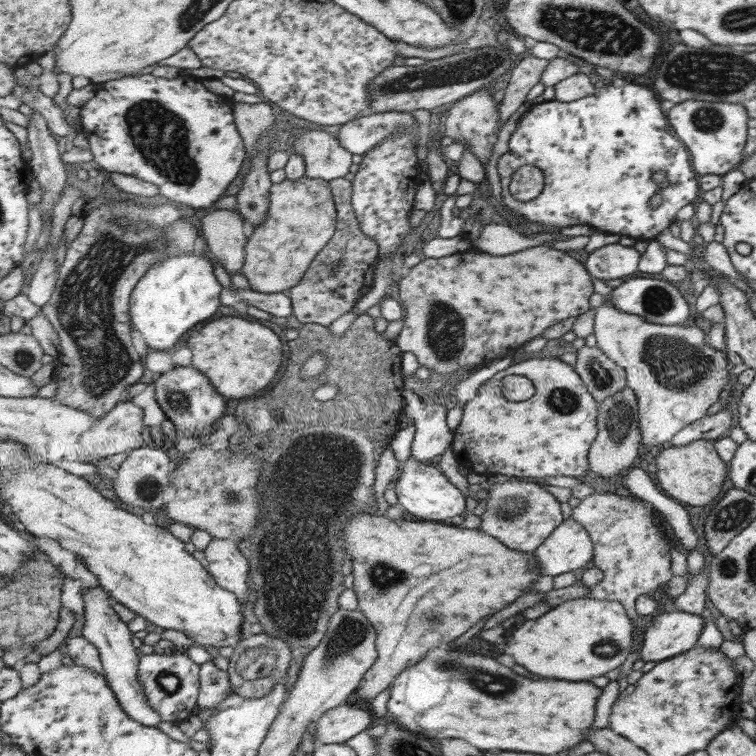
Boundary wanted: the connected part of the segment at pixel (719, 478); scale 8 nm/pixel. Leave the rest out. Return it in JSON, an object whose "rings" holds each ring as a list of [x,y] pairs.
{"rings":[[[700,439],[681,447],[670,447],[659,452],[650,462],[652,478],[659,489],[692,511],[709,504],[719,494],[727,474],[725,463],[714,452],[712,444]]]}

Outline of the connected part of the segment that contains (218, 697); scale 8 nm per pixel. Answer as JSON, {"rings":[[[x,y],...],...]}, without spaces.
{"rings":[[[212,660],[200,665],[200,707],[216,708],[227,698],[231,686],[227,671],[220,670]]]}

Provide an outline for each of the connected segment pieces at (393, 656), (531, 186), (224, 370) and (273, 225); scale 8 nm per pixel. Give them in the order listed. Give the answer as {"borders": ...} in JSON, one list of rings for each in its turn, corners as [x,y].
{"borders":[[[[379,512],[375,516],[367,516],[367,514],[359,514],[353,518],[353,524],[349,524],[345,528],[345,544],[349,546],[349,554],[353,556],[353,562],[355,562],[355,590],[357,590],[357,596],[359,596],[359,606],[361,612],[369,619],[369,622],[376,628],[377,640],[376,645],[379,651],[379,658],[377,662],[369,669],[369,672],[365,675],[364,680],[361,681],[360,688],[358,688],[357,696],[359,700],[366,700],[368,703],[383,690],[390,688],[396,681],[396,678],[400,676],[402,672],[405,672],[410,666],[415,666],[418,662],[421,662],[426,658],[426,654],[429,654],[437,648],[439,645],[449,644],[454,640],[457,640],[459,636],[463,636],[465,632],[469,632],[481,618],[487,618],[489,614],[495,614],[503,608],[507,608],[509,604],[513,604],[513,600],[521,598],[527,588],[531,589],[533,582],[539,578],[544,572],[540,567],[540,562],[534,553],[526,553],[520,550],[511,550],[508,546],[505,546],[504,542],[501,542],[493,535],[478,529],[461,528],[458,525],[451,525],[448,522],[442,521],[407,521],[407,520],[389,520],[389,518],[383,518]]],[[[528,164],[522,166],[515,174],[512,184],[509,185],[510,193],[521,202],[535,200],[545,188],[544,172]]],[[[225,316],[214,321],[209,321],[206,325],[198,328],[199,332],[195,336],[191,336],[185,345],[193,352],[192,366],[207,375],[211,383],[216,389],[228,399],[245,398],[245,396],[253,396],[257,392],[263,392],[265,388],[269,388],[277,374],[279,368],[283,366],[283,358],[285,358],[285,350],[283,350],[283,342],[281,338],[267,326],[257,324],[257,322],[249,322],[243,318],[235,318],[235,316]]],[[[305,174],[296,181],[285,178],[280,183],[275,183],[271,189],[269,208],[264,224],[261,223],[256,227],[249,228],[242,274],[254,291],[265,294],[289,293],[301,282],[318,254],[332,241],[336,234],[337,225],[338,210],[329,181],[309,178]]]]}

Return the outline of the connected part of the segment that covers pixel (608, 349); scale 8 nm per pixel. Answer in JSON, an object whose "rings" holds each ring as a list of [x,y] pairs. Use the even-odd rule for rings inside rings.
{"rings":[[[601,278],[593,279],[596,292],[608,298],[605,305],[599,306],[595,312],[594,336],[596,344],[603,352],[609,355],[618,366],[621,366],[627,374],[627,387],[635,390],[637,395],[637,426],[641,433],[641,446],[659,446],[691,425],[693,421],[700,420],[707,412],[714,409],[714,403],[721,398],[721,390],[729,390],[731,406],[739,397],[743,386],[734,380],[735,376],[729,374],[729,365],[726,360],[726,352],[720,352],[705,343],[702,330],[695,326],[684,326],[681,324],[661,325],[657,323],[644,322],[635,314],[621,311],[615,307],[612,300],[612,292],[615,287],[609,287]]]}

